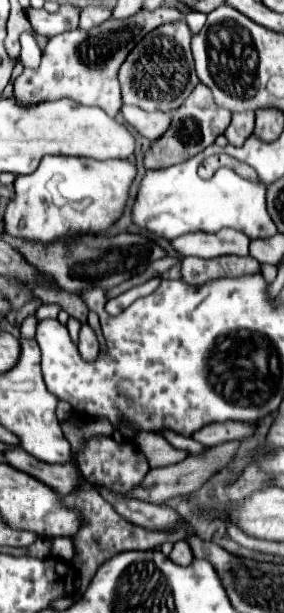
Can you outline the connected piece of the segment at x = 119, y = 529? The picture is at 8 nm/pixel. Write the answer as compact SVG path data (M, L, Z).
M82 485L82 489L78 493L66 495L62 499L66 499L66 503L74 503L74 507L78 507L78 511L82 511L82 519L86 519L86 523L82 523L82 531L78 531L78 535L72 537L74 545L78 549L78 555L72 559L72 565L78 571L78 593L84 593L84 589L88 587L90 579L94 577L96 569L112 555L116 555L120 551L132 551L132 549L156 549L166 541L176 543L194 533L194 529L186 529L186 527L164 529L164 531L150 531L150 529L138 527L138 525L126 521L124 517L120 517L90 485Z

